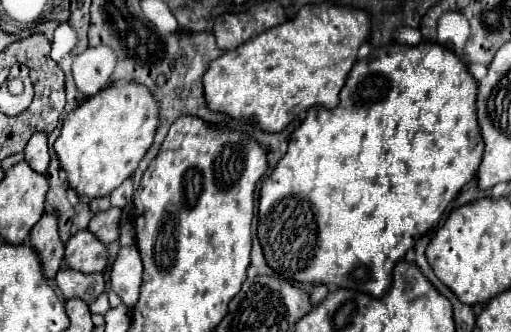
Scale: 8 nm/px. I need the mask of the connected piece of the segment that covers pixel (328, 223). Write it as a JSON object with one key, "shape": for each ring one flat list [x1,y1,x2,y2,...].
{"shape":[[421,42,421,44,385,44,373,48,367,56,363,56,351,70,341,94,339,106,329,110,325,106,313,106,307,112,303,124,291,134,287,154,279,160,275,170,261,186,259,198,259,226,257,236,265,252,267,264,285,280,297,282,317,282,317,284,335,284,339,288,359,290,371,294,375,298,383,296,391,286,393,266,405,256,409,248,431,228,435,228,441,220,445,208,455,200,459,190,475,176,481,158,483,158,483,136,477,124,477,80,471,76,467,64,453,52,443,48,437,42]]}

